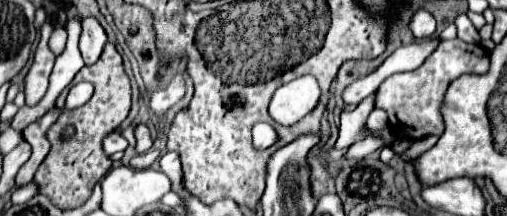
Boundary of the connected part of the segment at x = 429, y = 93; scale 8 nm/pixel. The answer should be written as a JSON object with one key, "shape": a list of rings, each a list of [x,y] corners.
{"shape":[[[461,39],[441,41],[441,45],[433,51],[433,57],[415,69],[413,73],[399,73],[383,81],[383,85],[375,93],[375,109],[383,109],[389,113],[389,127],[397,139],[421,139],[427,135],[441,135],[443,121],[441,121],[441,97],[453,79],[465,73],[485,73],[489,69],[487,51],[475,43],[463,43]]]}

